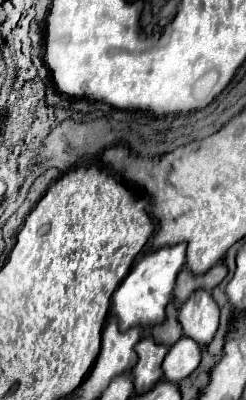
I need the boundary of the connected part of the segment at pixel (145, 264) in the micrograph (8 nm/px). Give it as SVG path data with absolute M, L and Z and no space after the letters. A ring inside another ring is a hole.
M186 244L164 246L156 252L148 252L132 266L128 276L120 282L120 286L112 294L112 310L122 330L132 326L156 326L164 322L166 306L172 298L176 274L184 266L184 254L186 254ZM114 300L116 300L116 306L114 306Z

